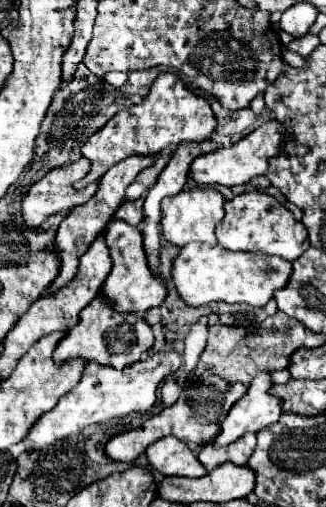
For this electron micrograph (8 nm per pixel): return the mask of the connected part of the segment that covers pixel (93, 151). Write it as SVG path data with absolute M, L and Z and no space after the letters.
M161 74L153 82L149 96L139 106L117 112L81 146L81 154L91 160L91 170L83 180L75 182L75 188L81 190L87 184L97 182L113 164L129 156L157 156L171 144L203 142L215 132L215 126L217 120L203 98L195 96L175 74Z

